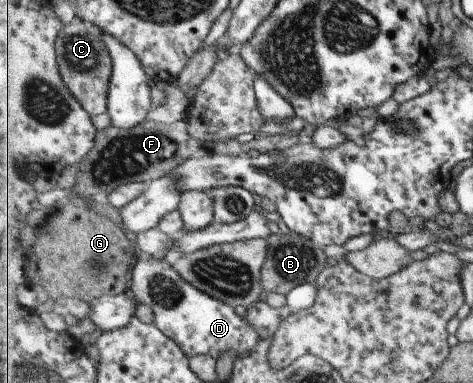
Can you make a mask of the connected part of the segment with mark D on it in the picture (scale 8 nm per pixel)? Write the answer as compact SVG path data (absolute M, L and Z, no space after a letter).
M143 254L133 271L133 288L131 292L139 303L151 308L154 313L153 322L161 329L161 332L165 333L165 336L176 341L188 357L201 354L201 356L211 356L211 358L219 360L223 354L235 352L237 360L239 356L249 354L251 350L255 350L257 344L259 344L261 336L259 336L257 328L253 328L247 322L246 317L239 316L235 312L234 306L229 303L223 302L207 294L207 292L203 292L197 286L193 286L191 282L187 282L177 270L174 270L173 259L171 258Z

